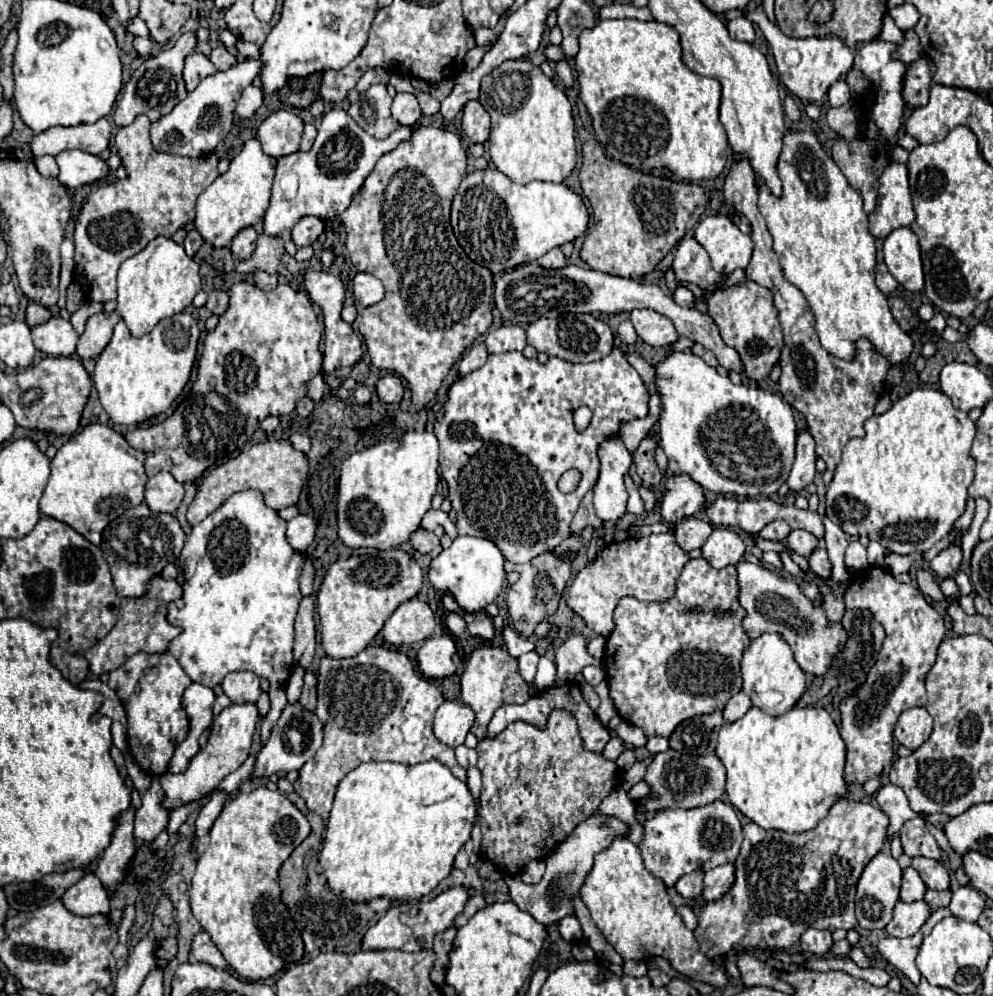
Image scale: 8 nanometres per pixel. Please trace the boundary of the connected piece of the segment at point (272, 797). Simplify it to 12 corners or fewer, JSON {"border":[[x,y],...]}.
{"border":[[238,792],[210,828],[190,908],[228,966],[304,956],[280,866],[310,824]]}

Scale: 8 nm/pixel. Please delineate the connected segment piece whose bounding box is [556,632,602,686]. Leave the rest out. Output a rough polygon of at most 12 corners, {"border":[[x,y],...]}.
{"border":[[570,632],[556,652],[556,684],[572,682],[584,666],[602,668],[588,654],[584,634]]}

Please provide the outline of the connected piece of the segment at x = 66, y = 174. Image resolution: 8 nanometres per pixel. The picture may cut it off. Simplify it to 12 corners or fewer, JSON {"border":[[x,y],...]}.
{"border":[[82,150],[56,156],[66,186],[92,184],[108,174],[98,156]]}

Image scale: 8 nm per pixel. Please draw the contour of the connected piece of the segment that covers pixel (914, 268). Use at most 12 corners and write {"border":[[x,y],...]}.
{"border":[[910,228],[884,240],[884,262],[900,286],[924,290],[920,246]]}

